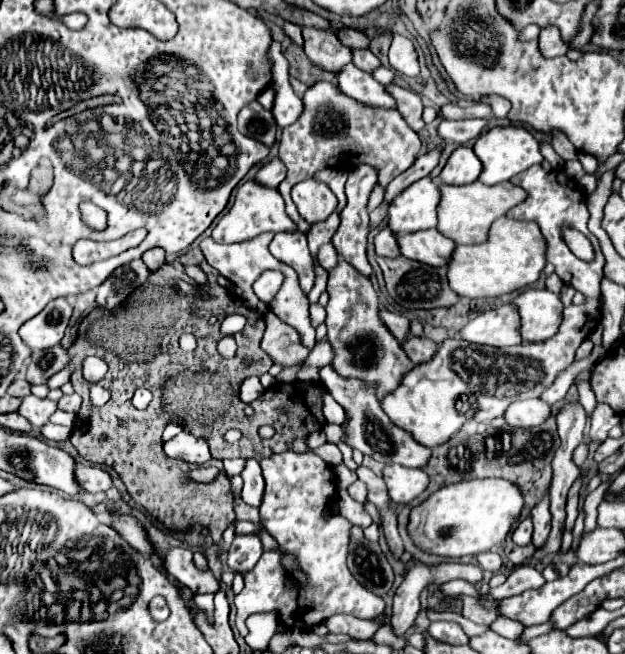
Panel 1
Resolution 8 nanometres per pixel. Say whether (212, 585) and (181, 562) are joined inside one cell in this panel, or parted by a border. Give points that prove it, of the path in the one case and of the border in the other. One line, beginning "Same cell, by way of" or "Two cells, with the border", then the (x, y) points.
Same cell, by way of (189, 580)

